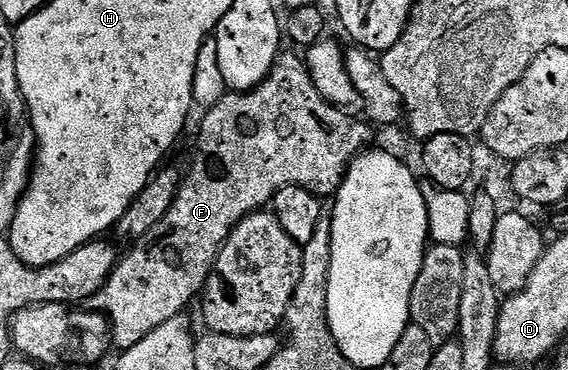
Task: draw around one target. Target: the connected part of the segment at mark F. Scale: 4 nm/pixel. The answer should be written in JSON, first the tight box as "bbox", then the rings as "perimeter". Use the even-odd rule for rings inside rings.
{"bbox":[88,51,371,350],"perimeter":[[[283,51],[279,55],[278,61],[272,66],[270,73],[264,78],[264,82],[256,85],[251,92],[227,91],[225,98],[220,102],[216,102],[216,106],[205,109],[203,116],[206,117],[203,118],[202,129],[198,132],[198,153],[194,156],[194,165],[191,166],[190,173],[187,176],[185,173],[184,179],[179,183],[178,193],[174,195],[174,201],[168,210],[168,214],[164,214],[164,218],[149,234],[136,241],[133,247],[131,247],[134,249],[127,256],[125,253],[119,259],[118,264],[112,270],[112,274],[107,278],[106,285],[88,301],[89,307],[108,321],[110,336],[112,337],[112,344],[115,349],[125,350],[136,346],[136,342],[140,342],[148,334],[152,334],[152,330],[156,330],[156,326],[164,326],[164,322],[179,319],[183,315],[181,312],[194,299],[194,303],[199,299],[200,293],[206,287],[207,280],[210,279],[210,272],[214,269],[214,263],[224,246],[224,242],[230,237],[232,230],[245,216],[251,216],[253,212],[265,209],[273,201],[274,195],[284,186],[300,186],[319,198],[333,197],[337,193],[338,187],[341,186],[342,179],[346,176],[346,171],[350,169],[351,162],[357,156],[362,155],[364,150],[371,147],[371,125],[369,123],[366,123],[367,125],[361,124],[360,121],[353,120],[349,116],[351,113],[347,109],[339,108],[336,104],[329,104],[320,92],[316,90],[316,86],[306,70],[305,59],[297,51],[294,52]]]}

